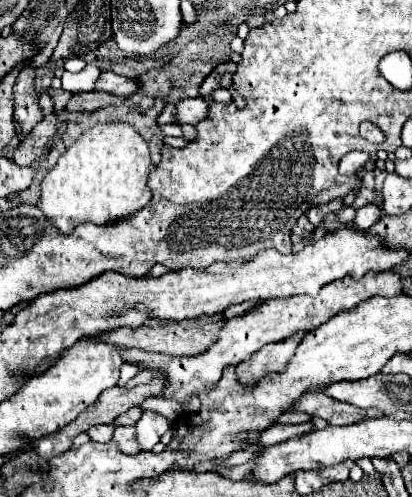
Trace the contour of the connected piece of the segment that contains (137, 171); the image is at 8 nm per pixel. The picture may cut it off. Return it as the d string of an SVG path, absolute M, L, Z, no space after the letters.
M127 121L97 123L85 131L45 175L39 207L61 233L71 233L81 223L113 223L113 219L127 217L149 203L149 171L149 147Z

